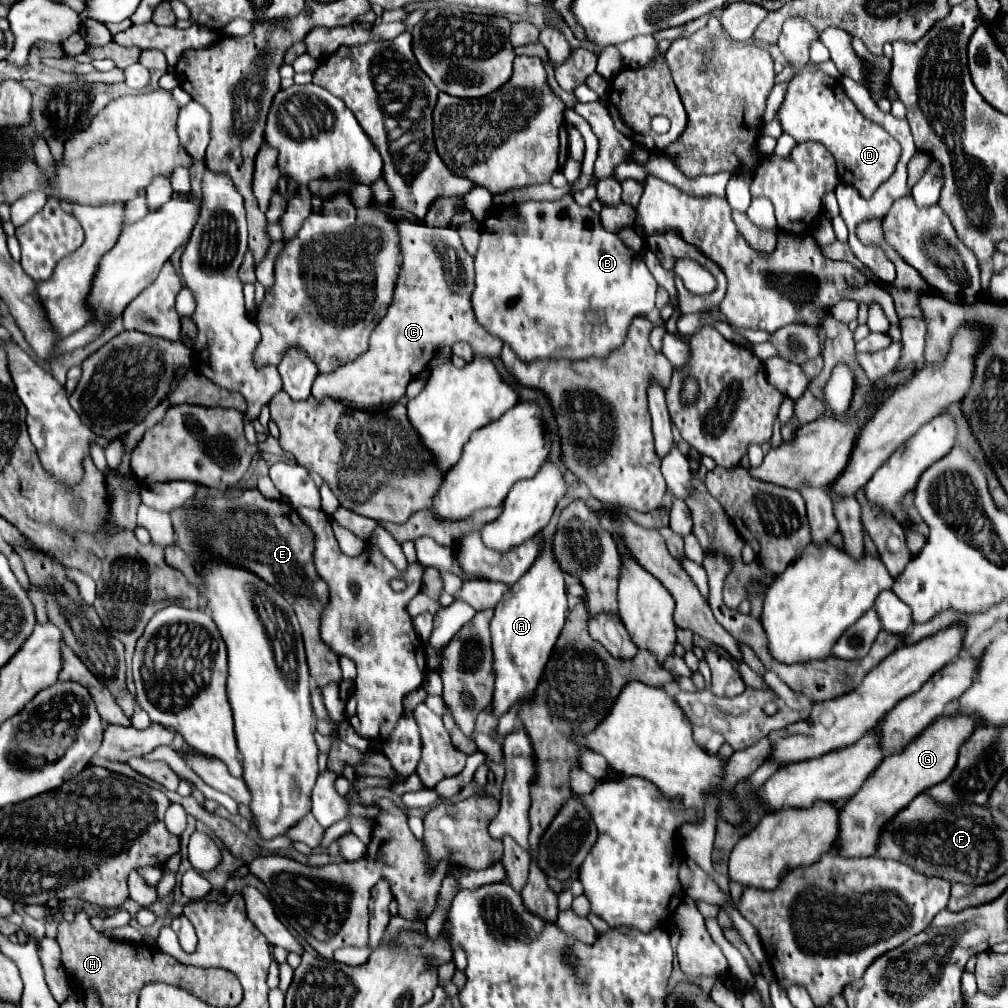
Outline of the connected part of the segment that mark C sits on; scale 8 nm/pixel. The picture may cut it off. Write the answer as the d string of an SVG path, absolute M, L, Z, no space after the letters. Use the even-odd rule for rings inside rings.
M410 222L400 226L400 248L402 248L402 270L396 282L394 300L388 308L388 314L378 322L370 336L370 348L366 354L358 356L354 362L336 368L330 374L320 374L312 386L312 396L322 398L330 396L334 400L346 400L350 406L360 410L372 410L380 406L392 406L406 396L406 386L422 370L428 368L428 362L434 358L434 352L440 344L452 346L454 342L468 342L476 356L494 358L502 350L502 340L482 328L474 316L470 296L474 292L474 258L460 244L454 250L436 250L436 246L424 236L424 226Z

